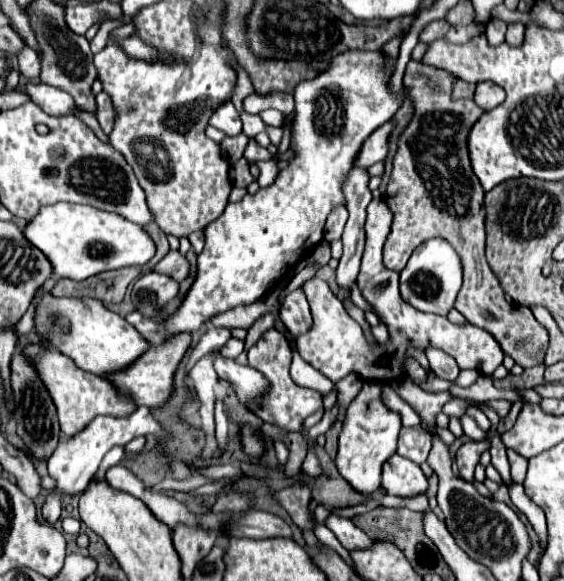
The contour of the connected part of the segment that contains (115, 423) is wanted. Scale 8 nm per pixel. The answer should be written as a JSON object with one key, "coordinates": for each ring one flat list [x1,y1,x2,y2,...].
{"coordinates":[[138,406,128,418,122,418,122,416,96,416,86,426,86,430,80,430,78,434,74,434,70,438,62,438,58,442,56,450,52,452,52,456,48,458,48,476,56,480,56,486,54,486,54,492,50,492,46,496,46,502,44,502,42,510,40,510,40,516,48,524,54,524,60,518,64,496,74,496,74,494,82,492,88,486,88,482,96,474,104,454,110,448,126,446,132,438,146,436,146,434,156,434,156,438,160,440,160,436,164,434,164,428,152,418,152,414,150,414,150,410,146,406]]}

